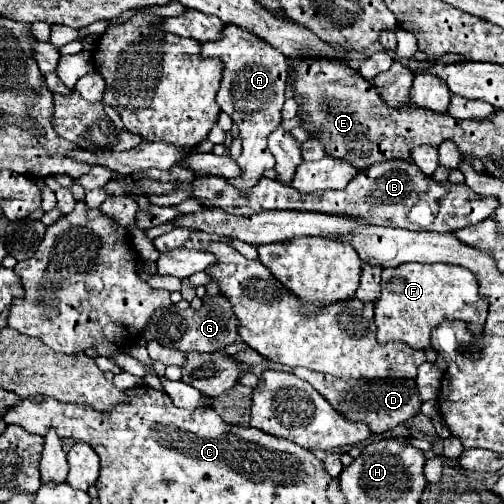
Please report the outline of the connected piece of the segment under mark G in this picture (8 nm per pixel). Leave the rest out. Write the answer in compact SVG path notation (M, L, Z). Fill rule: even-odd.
M216 294L216 296L206 296L202 308L194 310L178 310L176 316L170 310L158 310L146 330L142 332L144 340L158 340L164 346L176 348L180 352L216 352L216 350L224 350L226 346L230 346L232 342L240 340L238 334L238 318L232 310L232 304L228 302L228 298L224 298L224 294ZM164 320L164 322L162 322Z

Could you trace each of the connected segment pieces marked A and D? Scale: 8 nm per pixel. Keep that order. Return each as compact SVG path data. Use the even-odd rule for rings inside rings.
M228 24L224 28L220 40L204 42L200 54L220 58L226 68L216 102L222 108L222 112L226 112L238 124L238 132L242 136L242 154L236 160L236 164L242 168L242 174L248 176L230 178L230 182L244 194L244 190L256 186L256 182L264 176L266 170L274 168L274 156L266 146L266 138L282 122L280 112L286 100L284 86L288 58L280 54L280 50L276 50L272 44L264 42L260 36L234 24Z
M296 367L292 370L296 376L308 380L342 416L350 418L350 420L362 420L370 426L372 434L382 434L392 430L394 426L414 418L420 412L420 394L416 388L414 380L342 380L342 378L334 378L328 374L318 374L318 372L310 372L304 367ZM364 414L376 414L376 418L366 418Z

